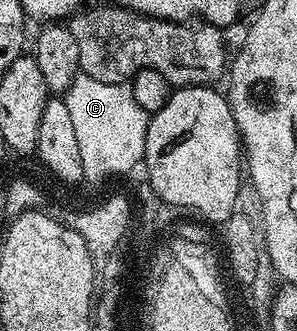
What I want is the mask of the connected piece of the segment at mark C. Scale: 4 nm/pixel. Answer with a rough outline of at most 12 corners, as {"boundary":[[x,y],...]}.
{"boundary":[[80,72],[64,94],[84,180],[143,161],[150,116],[131,85]]}

